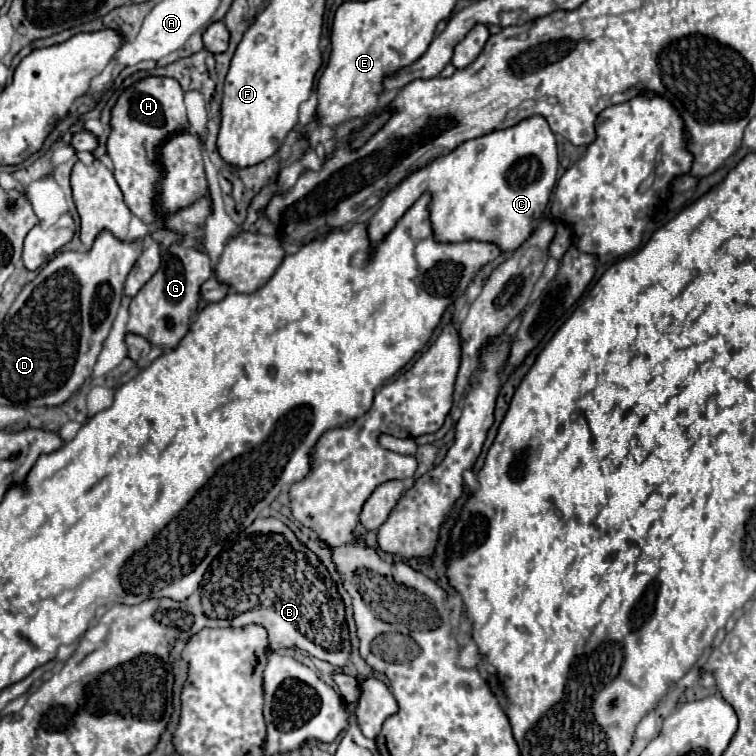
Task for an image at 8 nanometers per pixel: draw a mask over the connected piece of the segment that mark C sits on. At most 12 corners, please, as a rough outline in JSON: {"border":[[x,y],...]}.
{"border":[[543,116],[409,174],[371,250],[425,192],[437,242],[517,250],[557,182]]}

